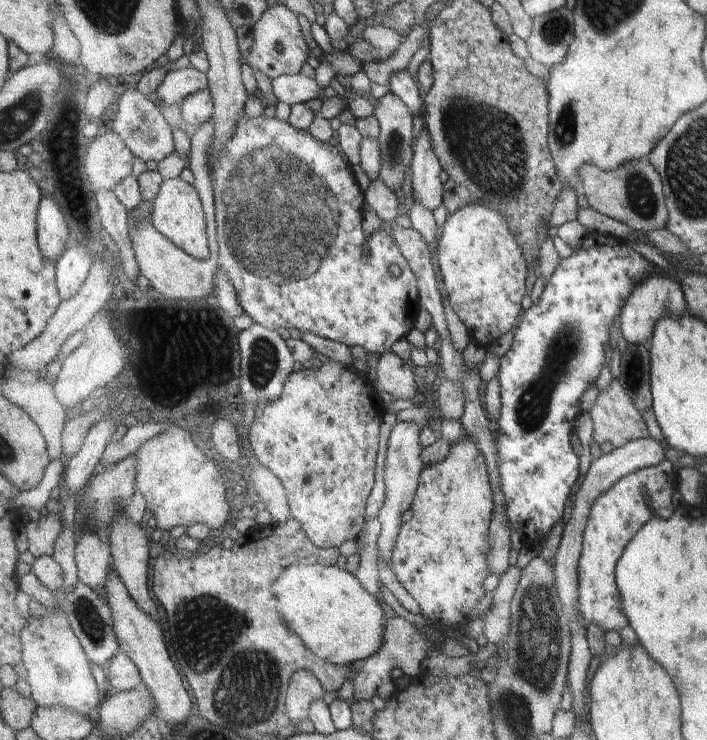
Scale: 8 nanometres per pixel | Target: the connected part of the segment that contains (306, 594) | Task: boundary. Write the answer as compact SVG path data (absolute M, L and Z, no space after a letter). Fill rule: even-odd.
M293 564L283 572L281 580L277 580L275 592L291 630L323 661L339 666L353 665L380 652L388 621L385 604L381 604L354 573L341 570L337 565ZM285 574L293 574L293 578L287 580Z

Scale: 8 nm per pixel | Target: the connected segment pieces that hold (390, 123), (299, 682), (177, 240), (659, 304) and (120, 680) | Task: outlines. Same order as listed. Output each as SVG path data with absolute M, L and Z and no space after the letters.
M389 92L374 105L374 114L380 122L379 146L381 146L381 170L379 179L393 192L401 189L407 170L411 170L414 157L414 118L407 105L397 95Z
M309 670L295 672L289 685L289 720L297 724L301 720L309 719L311 706L315 702L330 699L330 693L323 688L321 680L313 672Z
M181 178L164 179L163 186L154 200L152 222L159 232L169 237L179 248L201 260L209 258L209 240L207 240L207 220L200 193L192 184Z
M647 276L645 280L641 280L641 284L637 284L637 288L633 288L619 310L621 336L627 344L646 346L657 320L665 319L667 315L681 316L685 312L686 302L678 282L667 276Z
M119 652L111 660L108 680L120 692L140 689L144 682L140 668L123 652Z

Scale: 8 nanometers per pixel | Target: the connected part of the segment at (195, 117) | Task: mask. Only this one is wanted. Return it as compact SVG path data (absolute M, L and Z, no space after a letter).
M209 88L199 90L189 98L185 98L179 108L183 125L192 132L214 115L213 94L211 94Z

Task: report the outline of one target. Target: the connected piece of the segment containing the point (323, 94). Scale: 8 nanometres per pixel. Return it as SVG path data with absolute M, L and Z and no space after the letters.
M299 73L296 75L281 75L272 78L273 94L277 100L285 102L291 107L297 103L306 103L308 100L323 99L331 95L329 89L321 88L315 78L308 78Z

